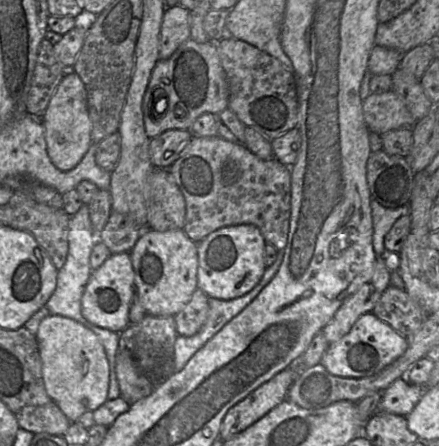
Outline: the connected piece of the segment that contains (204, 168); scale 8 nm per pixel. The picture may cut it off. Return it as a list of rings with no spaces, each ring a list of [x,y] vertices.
[[[193,135],[168,171],[184,196],[186,203],[184,232],[193,242],[201,242],[221,227],[252,224],[260,230],[266,243],[272,244],[278,251],[284,250],[290,222],[290,167],[275,157],[259,158],[245,144],[228,141],[219,135],[208,137]]]

